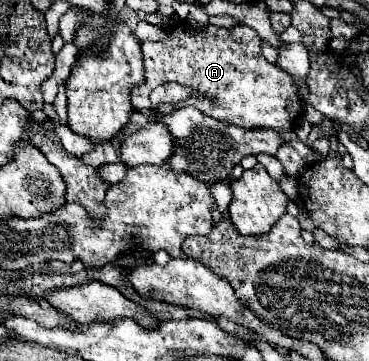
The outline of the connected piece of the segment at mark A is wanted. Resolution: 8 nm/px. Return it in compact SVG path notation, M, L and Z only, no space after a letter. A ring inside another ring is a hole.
M185 21L169 27L167 37L161 41L145 41L141 45L145 57L145 81L131 89L131 105L137 111L153 110L149 95L155 87L165 83L187 85L193 95L175 106L159 104L156 109L169 113L193 106L199 111L245 129L291 129L303 111L303 103L291 77L279 67L265 61L261 53L261 37L247 25L235 25L229 29L207 25L195 29Z

